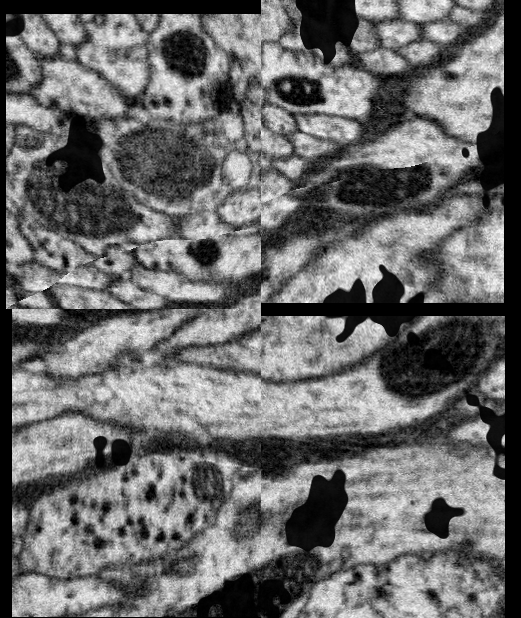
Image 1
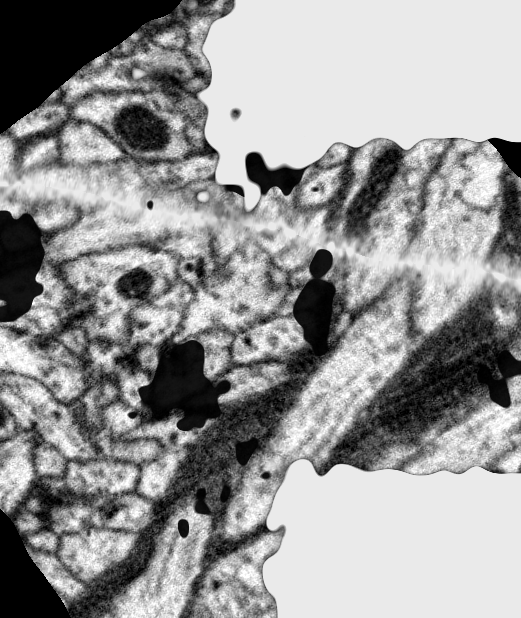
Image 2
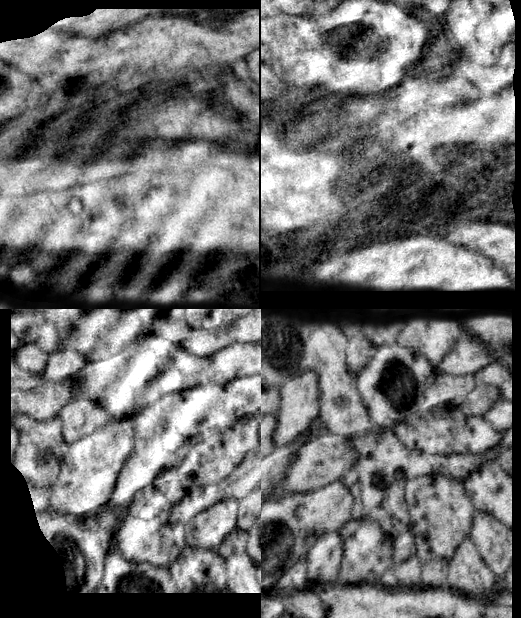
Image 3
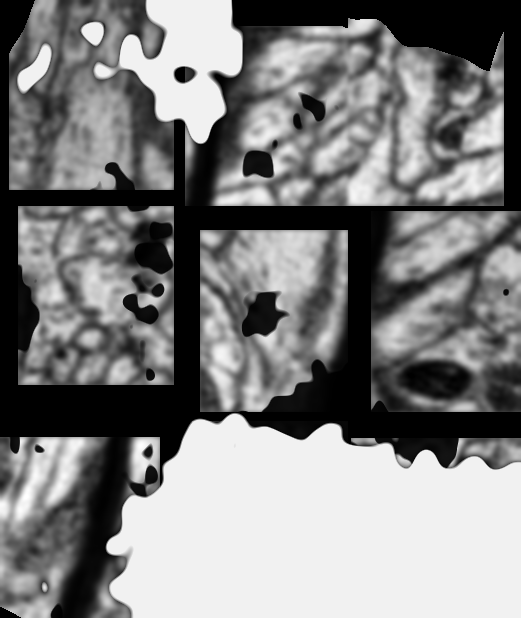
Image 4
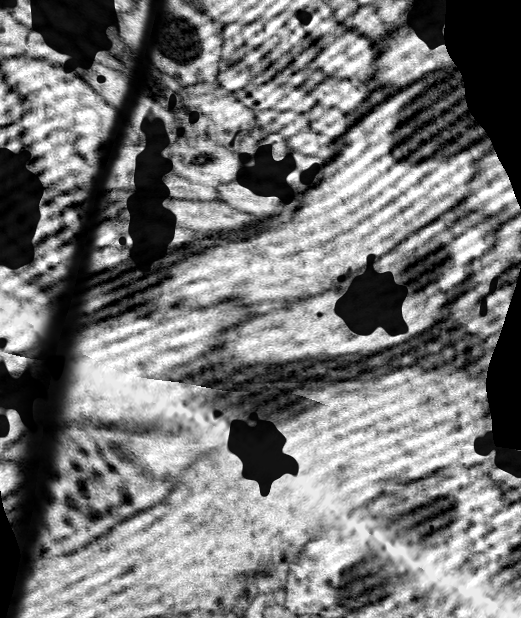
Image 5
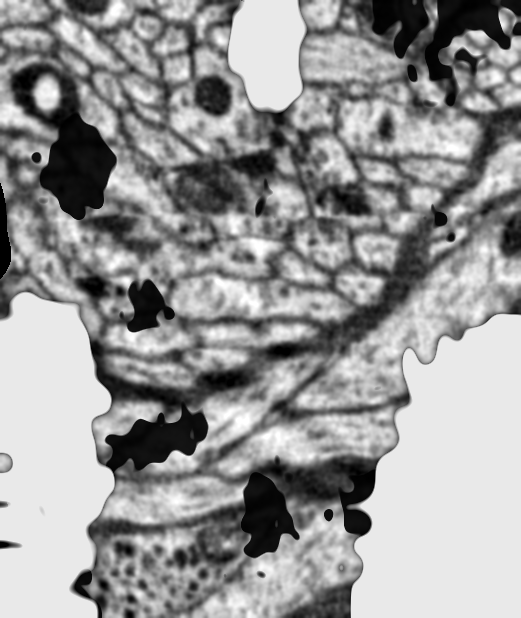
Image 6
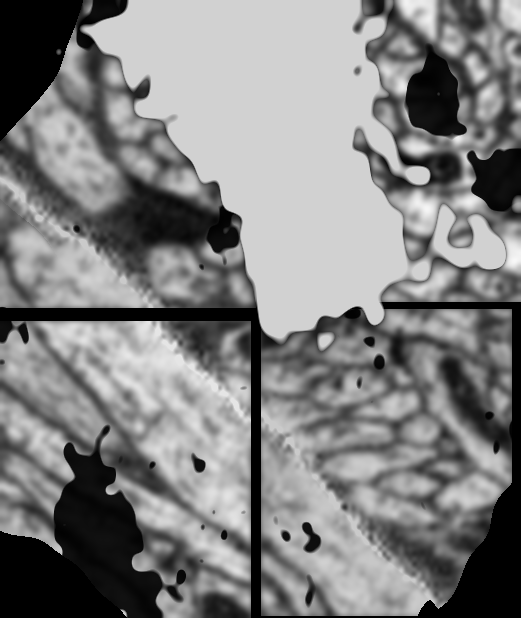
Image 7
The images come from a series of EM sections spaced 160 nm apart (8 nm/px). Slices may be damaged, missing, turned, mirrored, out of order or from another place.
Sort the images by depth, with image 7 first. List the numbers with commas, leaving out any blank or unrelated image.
7, 3, 4, 2, 5, 6, 1

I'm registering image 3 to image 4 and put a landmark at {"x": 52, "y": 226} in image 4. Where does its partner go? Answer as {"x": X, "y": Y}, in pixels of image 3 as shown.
{"x": 333, "y": 476}

